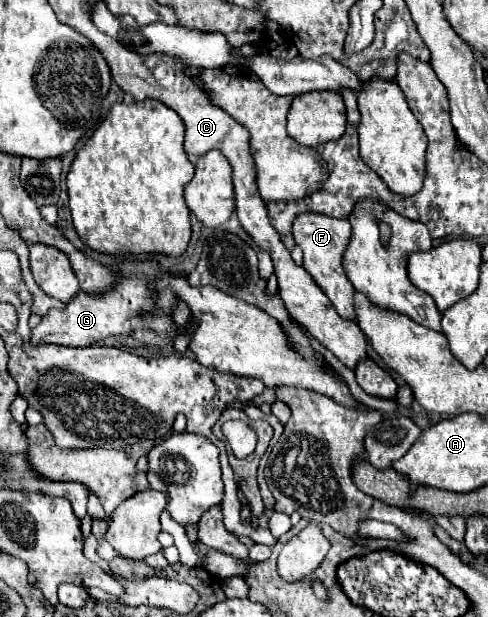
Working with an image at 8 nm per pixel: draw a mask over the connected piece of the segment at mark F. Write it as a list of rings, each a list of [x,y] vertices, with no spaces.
[[[302,213],[300,217],[296,217],[292,225],[294,241],[304,251],[304,269],[312,275],[316,285],[326,293],[326,297],[332,301],[340,317],[346,317],[346,319],[354,319],[354,307],[352,307],[354,285],[350,283],[350,279],[342,269],[342,253],[348,245],[350,233],[352,229],[346,219],[324,217],[320,213]]]

